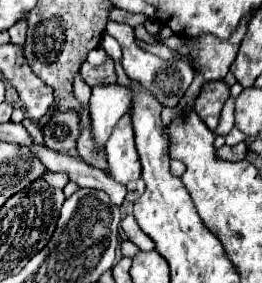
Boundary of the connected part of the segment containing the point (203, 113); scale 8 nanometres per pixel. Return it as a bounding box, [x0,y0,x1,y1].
[194,82,230,130]

